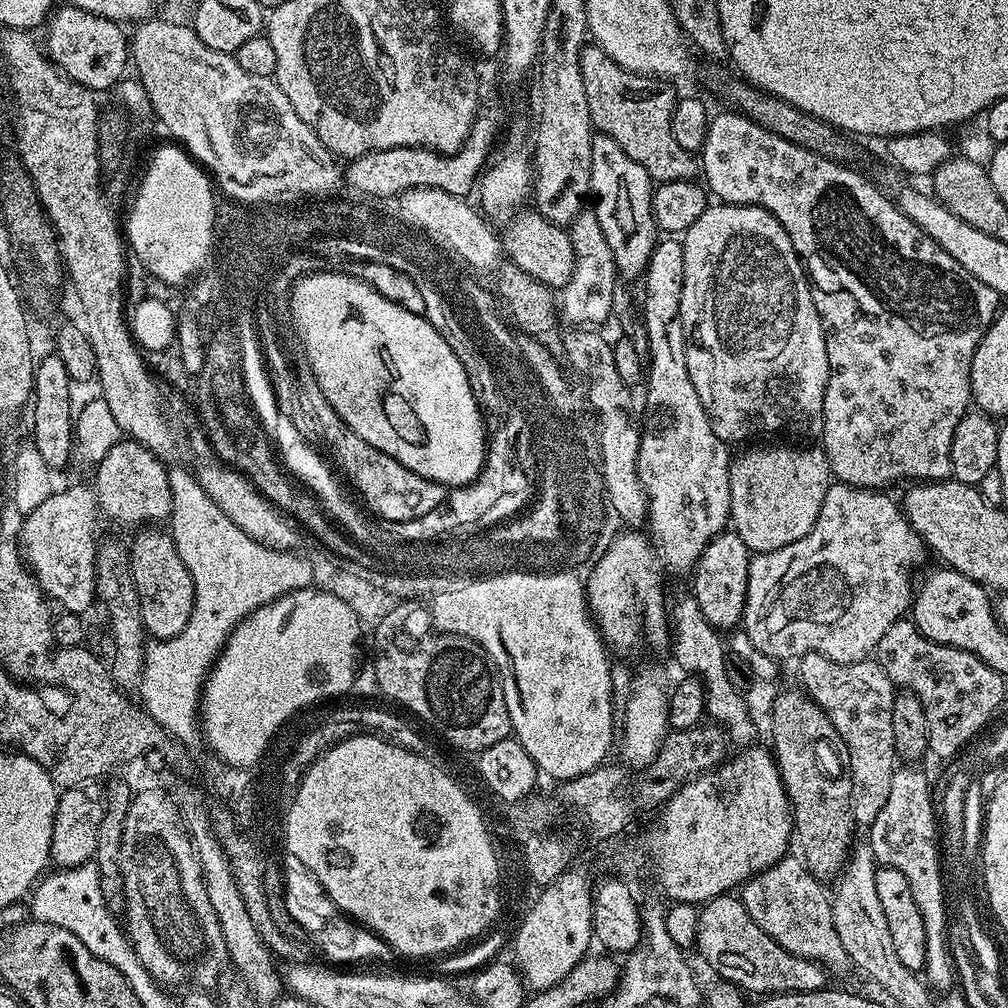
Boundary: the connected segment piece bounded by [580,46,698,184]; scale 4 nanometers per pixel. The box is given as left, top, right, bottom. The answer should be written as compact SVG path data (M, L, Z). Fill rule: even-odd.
M585 46L580 55L580 65L592 127L599 135L614 138L614 142L618 142L618 146L638 162L638 166L647 170L648 177L656 184L697 179L697 157L682 150L674 138L672 115L678 93L669 81L626 70L595 46Z

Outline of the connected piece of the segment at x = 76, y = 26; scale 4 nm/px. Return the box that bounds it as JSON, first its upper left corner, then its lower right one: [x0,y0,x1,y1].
[46,6,130,94]

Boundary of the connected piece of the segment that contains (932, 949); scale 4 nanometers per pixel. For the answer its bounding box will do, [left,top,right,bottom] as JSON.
[866,767,954,990]

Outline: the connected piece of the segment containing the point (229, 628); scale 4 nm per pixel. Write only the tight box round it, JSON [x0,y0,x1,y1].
[138,466,313,745]

